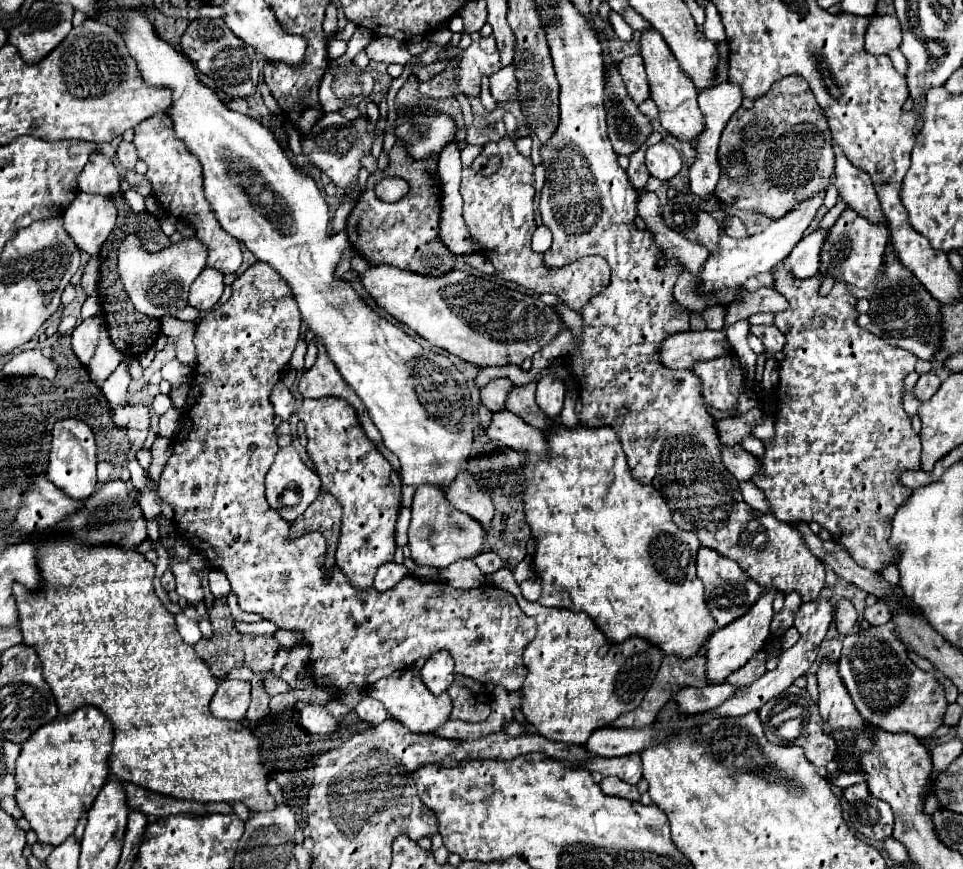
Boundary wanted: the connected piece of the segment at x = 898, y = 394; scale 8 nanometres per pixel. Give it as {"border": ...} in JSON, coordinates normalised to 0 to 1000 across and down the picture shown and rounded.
{"border":[[[807,304],[807,308],[803,308],[803,325],[805,325],[805,334],[809,338],[813,338],[819,348],[815,359],[805,361],[803,373],[815,384],[817,394],[813,398],[813,417],[809,419],[809,444],[807,444],[807,481],[805,481],[805,502],[801,509],[794,509],[794,522],[788,529],[790,539],[788,543],[780,550],[782,557],[794,566],[794,573],[799,578],[801,589],[805,591],[807,598],[817,601],[817,603],[828,603],[828,601],[848,601],[853,608],[861,610],[865,617],[867,626],[873,626],[882,640],[896,654],[902,654],[907,658],[917,658],[917,654],[921,654],[923,649],[929,649],[929,644],[934,642],[934,635],[923,626],[923,617],[925,617],[925,598],[931,591],[931,587],[936,585],[936,580],[942,578],[942,573],[946,571],[946,564],[940,562],[934,555],[934,548],[942,541],[954,541],[954,522],[956,522],[956,506],[954,499],[946,493],[946,483],[938,472],[938,435],[948,428],[952,412],[938,400],[919,396],[919,391],[907,387],[902,380],[892,377],[890,375],[890,364],[892,359],[888,357],[890,352],[890,343],[880,334],[880,327],[875,322],[869,322],[865,334],[859,341],[850,341],[850,329],[853,322],[850,320],[836,320],[836,322],[828,322],[826,318],[821,318],[821,313],[813,306]]]}

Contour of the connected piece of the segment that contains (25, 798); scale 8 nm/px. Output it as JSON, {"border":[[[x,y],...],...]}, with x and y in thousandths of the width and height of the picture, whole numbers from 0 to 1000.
{"border":[[[86,812],[55,833],[40,838],[22,861],[16,884],[16,921],[43,971],[61,974],[76,962],[80,944],[90,934],[113,895],[117,835],[97,812]]]}

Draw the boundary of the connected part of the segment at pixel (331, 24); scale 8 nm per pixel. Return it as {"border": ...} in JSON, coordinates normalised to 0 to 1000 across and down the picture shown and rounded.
{"border":[[[342,5],[342,7],[340,7],[335,35],[337,35],[337,41],[340,41],[340,44],[346,44],[346,41],[350,39],[350,9],[348,9],[348,5]]]}

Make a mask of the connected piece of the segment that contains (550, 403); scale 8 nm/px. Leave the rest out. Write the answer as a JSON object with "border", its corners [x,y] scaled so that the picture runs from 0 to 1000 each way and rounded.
{"border":[[[564,433],[558,442],[558,465],[568,481],[576,481],[585,472],[587,444],[576,433]]]}

